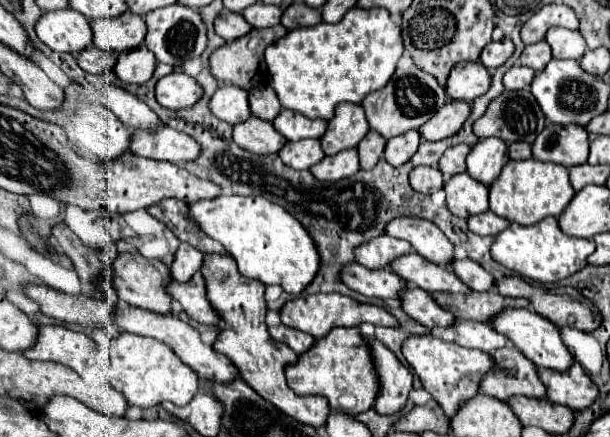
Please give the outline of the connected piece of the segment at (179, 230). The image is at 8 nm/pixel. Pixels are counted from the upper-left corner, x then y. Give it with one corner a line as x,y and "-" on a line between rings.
164,198
156,204
152,204
148,208
148,212
160,220
162,224
166,224
180,242
188,242
194,248
198,248
200,252
222,252
226,254
226,250
222,250
222,246
218,242
214,242
212,238
208,238
194,222
190,222
186,218
186,202
180,202
178,198

